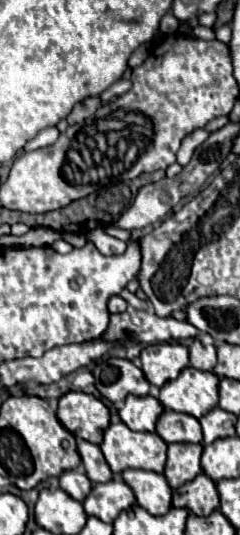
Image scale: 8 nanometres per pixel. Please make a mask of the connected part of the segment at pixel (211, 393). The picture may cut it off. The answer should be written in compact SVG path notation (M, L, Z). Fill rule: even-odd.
M185 368L173 382L165 382L159 402L175 412L201 418L217 406L219 378L213 372Z

